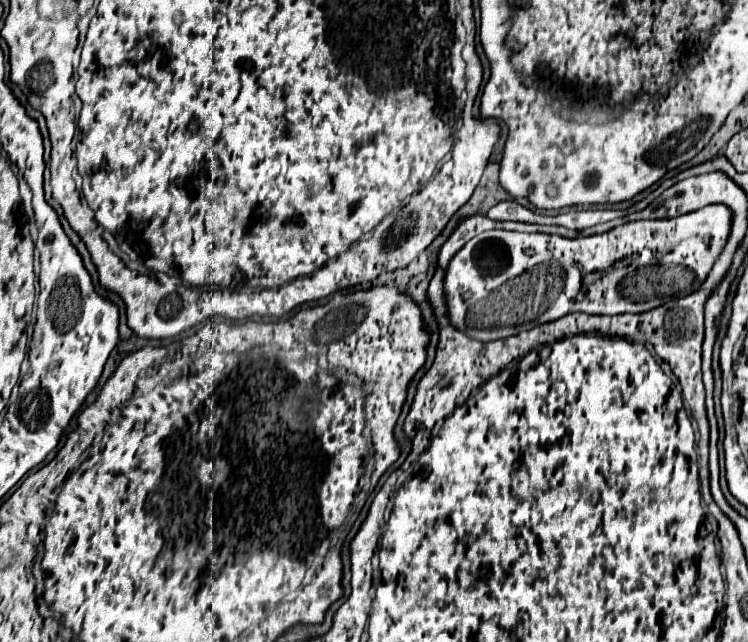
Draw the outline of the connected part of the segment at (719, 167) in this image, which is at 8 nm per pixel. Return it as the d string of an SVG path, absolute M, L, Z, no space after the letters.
M714 157L712 161L706 161L702 165L696 165L688 171L682 173L682 177L692 177L692 175L700 175L700 173L712 173L712 171L720 171L720 173L726 173L728 177L732 175L732 167L730 163L726 163L726 157Z

